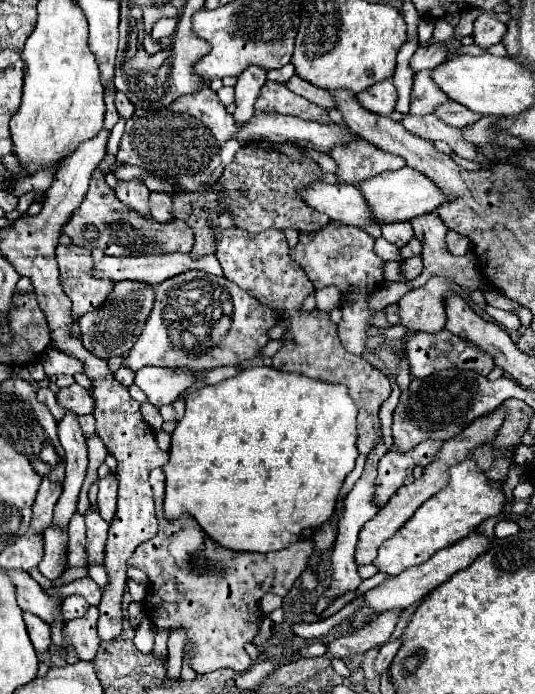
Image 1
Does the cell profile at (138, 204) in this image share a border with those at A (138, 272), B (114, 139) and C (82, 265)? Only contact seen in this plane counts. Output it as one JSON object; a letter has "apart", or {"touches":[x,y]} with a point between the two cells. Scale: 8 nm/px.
{"A":"apart","B":"apart","C":"apart"}

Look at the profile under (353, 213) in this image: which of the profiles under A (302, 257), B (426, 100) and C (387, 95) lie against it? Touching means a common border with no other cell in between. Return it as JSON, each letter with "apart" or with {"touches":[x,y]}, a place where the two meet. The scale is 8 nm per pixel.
{"A":{"touches":[351,225]},"B":"apart","C":"apart"}

